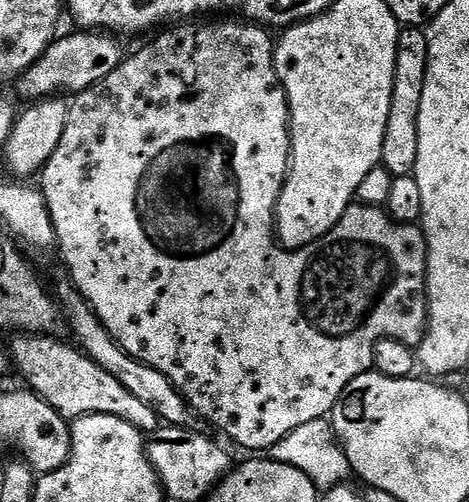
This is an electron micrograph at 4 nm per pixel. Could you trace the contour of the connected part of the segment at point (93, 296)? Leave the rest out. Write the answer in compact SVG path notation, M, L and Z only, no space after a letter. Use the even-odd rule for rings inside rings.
M196 20L191 24L176 24L171 28L165 29L165 34L157 33L149 46L141 48L137 54L129 53L110 76L106 76L98 84L86 88L81 94L75 95L71 99L68 108L68 119L66 120L66 132L62 132L62 140L58 148L54 148L54 156L40 171L38 175L38 189L44 195L50 220L54 224L56 233L56 246L60 254L64 257L64 262L68 265L68 274L71 285L84 298L84 301L92 307L92 311L98 316L98 320L106 328L106 332L117 342L123 350L134 360L162 372L166 380L170 380L173 388L180 393L196 413L197 419L209 422L216 430L221 430L232 442L237 442L244 450L256 450L252 452L268 452L278 440L282 440L294 428L302 428L302 424L310 424L310 420L328 418L331 415L334 404L342 396L344 389L358 376L369 373L373 369L372 353L376 347L376 342L383 338L393 338L402 340L402 344L413 348L419 347L420 341L428 333L428 288L426 285L426 275L428 272L428 246L424 243L424 232L419 225L407 226L401 222L396 222L379 206L366 206L363 204L353 204L338 220L338 224L326 236L322 236L314 244L304 246L301 250L285 250L278 244L278 239L274 233L276 224L276 205L278 196L284 187L284 178L288 175L288 160L292 156L292 136L290 133L290 123L288 121L288 97L284 95L284 85L280 83L280 77L276 71L276 48L274 38L271 38L269 31L265 27L247 20L232 20L236 22L208 22L212 20Z

